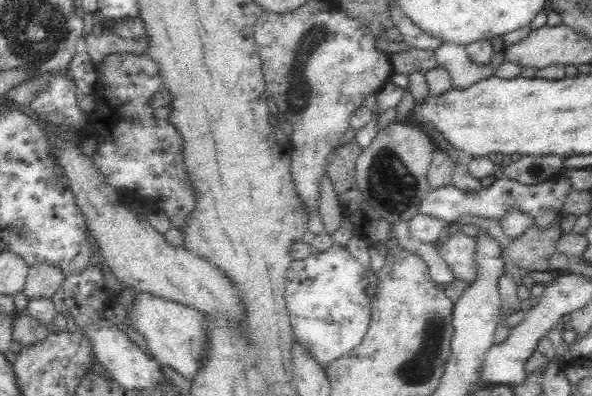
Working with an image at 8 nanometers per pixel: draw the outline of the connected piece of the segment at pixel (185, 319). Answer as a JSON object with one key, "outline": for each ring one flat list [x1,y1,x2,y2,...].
{"outline":[[136,291,131,304,127,304,127,323,147,341,149,351,161,365,173,368,187,380,196,376,197,368,206,354,206,323,200,311,192,306]]}

